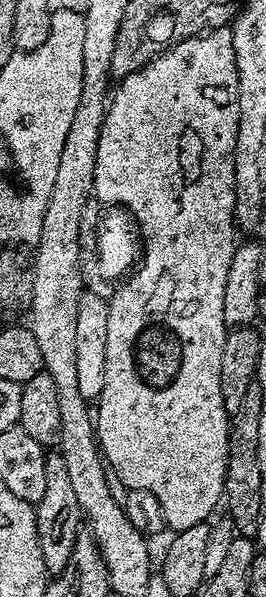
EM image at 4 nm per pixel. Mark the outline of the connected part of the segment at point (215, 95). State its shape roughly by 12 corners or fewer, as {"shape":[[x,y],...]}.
{"shape":[[229,28],[121,78],[98,443],[166,529],[224,497]]}

